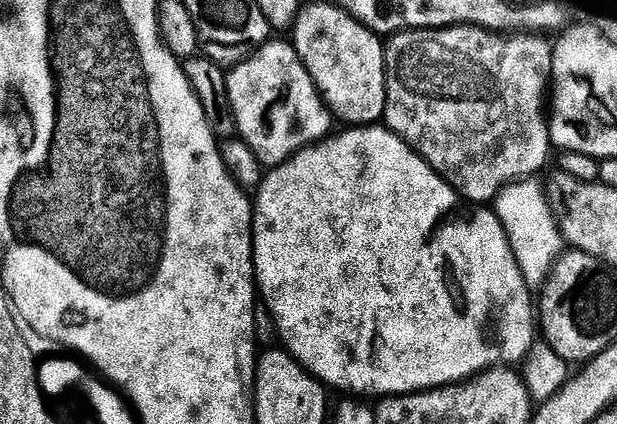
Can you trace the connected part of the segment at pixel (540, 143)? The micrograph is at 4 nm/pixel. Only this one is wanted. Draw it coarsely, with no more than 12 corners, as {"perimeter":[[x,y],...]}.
{"perimeter":[[394,33],[385,127],[463,201],[552,153],[554,50]]}

